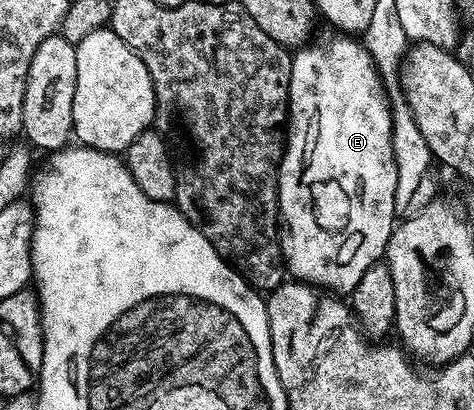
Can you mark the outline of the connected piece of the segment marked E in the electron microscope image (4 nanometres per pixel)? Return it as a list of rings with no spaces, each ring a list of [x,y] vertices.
[[[335,34],[324,44],[308,43],[300,47],[291,58],[291,81],[289,82],[289,123],[285,133],[283,160],[279,164],[279,214],[283,241],[283,263],[286,271],[296,280],[314,284],[320,290],[331,294],[349,294],[361,282],[361,274],[369,266],[380,263],[387,251],[387,243],[397,223],[393,200],[397,187],[397,163],[394,162],[393,138],[391,137],[391,106],[383,88],[374,60],[358,39],[347,34]]]

